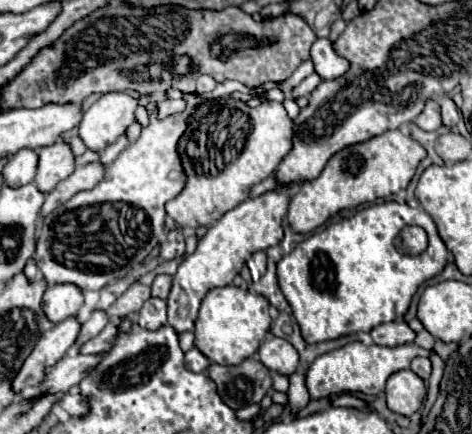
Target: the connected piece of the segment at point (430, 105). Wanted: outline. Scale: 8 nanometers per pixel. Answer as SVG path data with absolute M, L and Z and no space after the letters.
M427 101L423 113L415 119L415 125L425 129L425 131L435 131L441 127L441 113L439 113L439 103L437 101Z

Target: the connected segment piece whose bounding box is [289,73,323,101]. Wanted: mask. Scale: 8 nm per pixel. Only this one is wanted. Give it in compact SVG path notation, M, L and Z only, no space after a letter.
M313 73L313 75L309 75L307 79L303 79L291 93L289 93L289 97L293 99L293 101L297 101L299 97L305 97L305 95L311 95L311 91L321 83L323 79L317 75L317 73Z

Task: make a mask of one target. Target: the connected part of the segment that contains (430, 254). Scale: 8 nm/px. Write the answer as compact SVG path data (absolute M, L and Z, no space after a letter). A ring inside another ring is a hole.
M385 201L359 209L349 219L339 219L329 223L325 229L315 231L311 237L301 241L289 255L285 255L277 265L279 287L291 305L293 317L301 327L301 335L307 343L321 343L337 339L341 335L351 335L359 331L371 331L381 323L401 321L411 305L411 299L421 283L439 275L447 263L447 247L441 241L433 219L423 209L411 209L407 203ZM407 225L419 225L427 231L429 247L421 255L407 255L401 247L399 233Z

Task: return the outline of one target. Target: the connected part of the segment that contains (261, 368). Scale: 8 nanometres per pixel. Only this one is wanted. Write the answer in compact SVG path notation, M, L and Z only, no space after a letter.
M245 359L241 365L213 363L207 375L217 383L221 399L231 409L259 403L271 389L271 373L259 359Z

